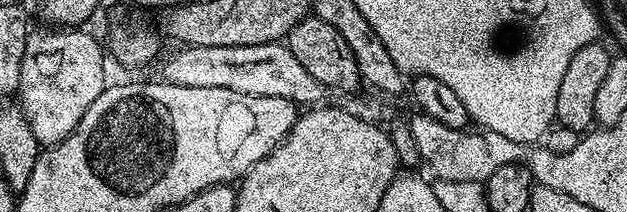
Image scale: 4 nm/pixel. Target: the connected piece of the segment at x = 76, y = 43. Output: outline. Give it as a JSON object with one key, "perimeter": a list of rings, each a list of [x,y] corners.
{"perimeter":[[[45,27],[42,33],[30,32],[29,42],[23,55],[23,71],[19,75],[19,104],[27,123],[31,123],[31,131],[42,147],[58,145],[83,119],[87,107],[99,99],[99,95],[107,88],[105,81],[106,50],[86,30],[81,27]]]}

